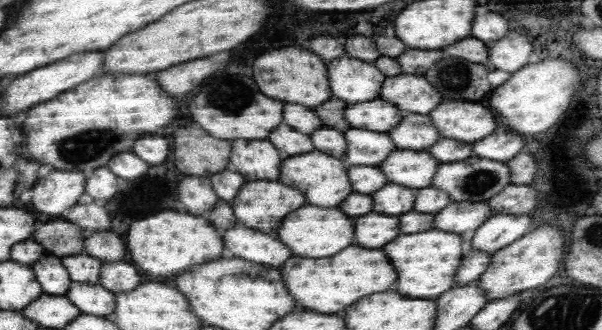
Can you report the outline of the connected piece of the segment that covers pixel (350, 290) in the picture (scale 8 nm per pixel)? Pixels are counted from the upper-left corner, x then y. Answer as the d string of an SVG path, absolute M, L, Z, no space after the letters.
M360 246L346 248L346 252L338 252L338 256L322 260L294 256L294 260L290 260L286 268L282 268L282 276L286 276L286 284L290 284L290 292L294 292L294 300L298 300L298 306L326 314L336 314L346 306L358 302L362 296L396 288L396 270L388 262L384 252Z

